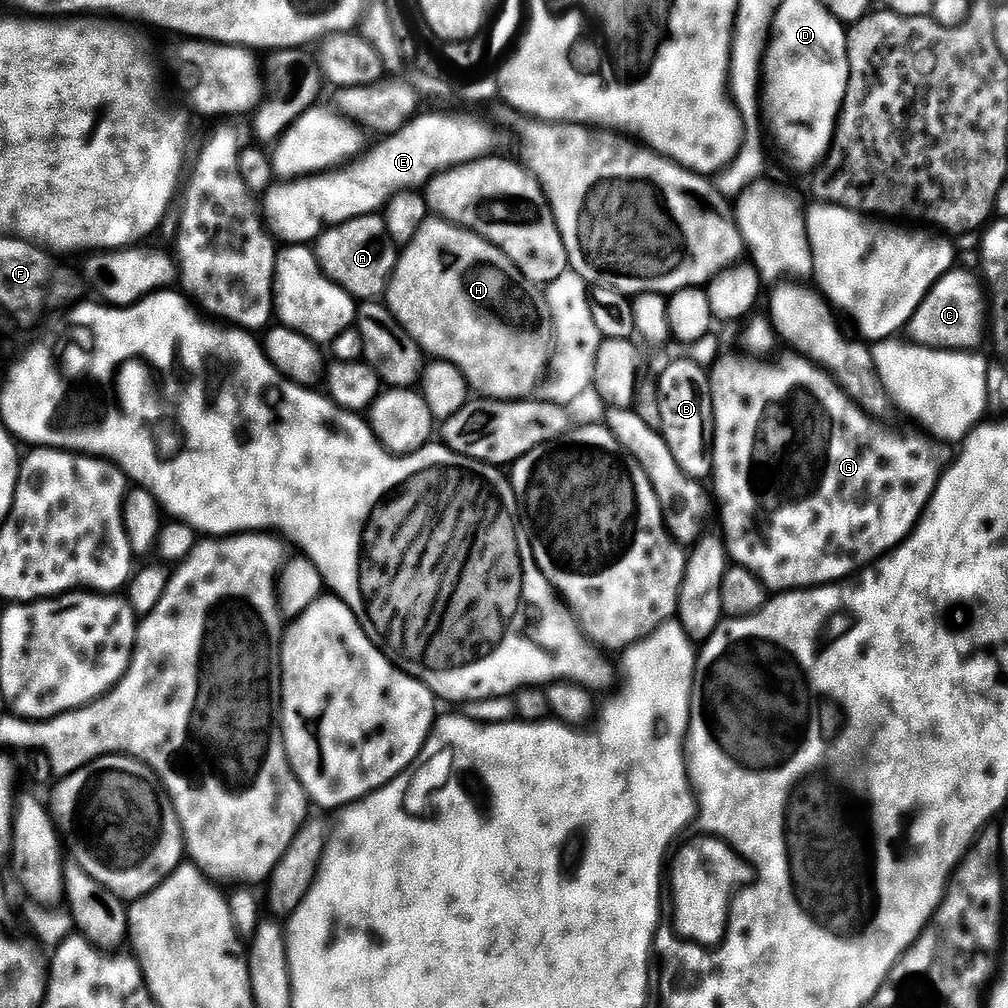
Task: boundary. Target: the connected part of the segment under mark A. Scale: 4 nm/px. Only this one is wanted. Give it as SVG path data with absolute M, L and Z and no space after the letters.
M380 214L359 216L331 225L320 233L314 251L320 269L357 302L379 301L387 293L388 281L398 259L398 245L390 238L384 217Z

